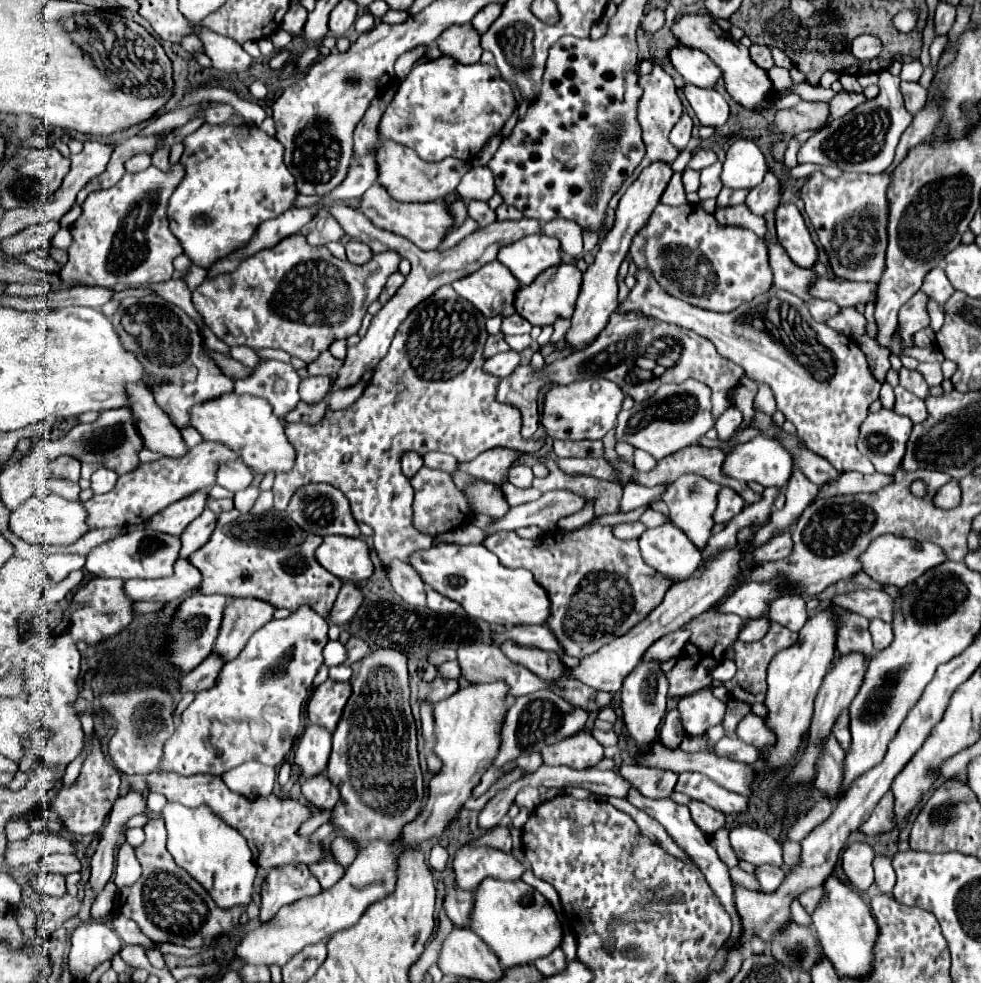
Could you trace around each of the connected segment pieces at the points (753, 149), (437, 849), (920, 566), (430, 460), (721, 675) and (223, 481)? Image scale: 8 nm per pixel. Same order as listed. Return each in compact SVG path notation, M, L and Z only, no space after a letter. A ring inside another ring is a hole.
M737 140L729 146L721 180L729 188L753 188L769 172L763 152L751 140Z
M440 844L435 845L431 851L428 863L435 871L441 872L445 869L449 854Z
M891 534L875 538L871 542L871 546L867 548L867 552L861 556L863 570L875 582L893 584L893 586L899 586L899 588L915 582L915 578L923 576L927 570L943 564L945 560L947 560L947 556L933 542L911 542L909 538L899 538L899 536L891 536Z
M429 452L429 454L423 456L423 460L425 460L425 466L443 470L447 474L455 474L455 470L459 466L457 458L453 458L451 454L443 454L443 452Z
M723 660L721 666L715 666L715 670L711 670L711 678L719 682L725 682L733 676L735 676L735 664L731 660Z
M235 460L231 464L221 464L215 476L217 476L217 484L231 492L239 492L247 488L253 480L253 472L241 460Z

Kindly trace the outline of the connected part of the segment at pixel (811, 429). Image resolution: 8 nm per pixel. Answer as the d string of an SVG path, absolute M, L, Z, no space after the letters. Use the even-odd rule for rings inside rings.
M637 270L635 278L637 278L637 284L629 292L625 302L621 304L621 312L639 310L645 316L653 316L657 320L677 324L681 328L693 330L693 332L709 338L723 358L729 358L731 362L735 362L737 366L741 366L745 370L745 376L749 380L753 380L757 384L767 384L771 388L775 402L777 402L777 410L783 412L785 420L795 424L799 436L803 438L805 446L811 452L827 458L829 462L833 460L833 466L839 472L845 472L845 470L855 470L861 474L875 472L871 462L863 454L859 454L857 438L859 438L859 426L867 418L871 402L879 400L881 382L877 382L873 378L869 364L865 360L865 354L861 352L861 348L857 346L855 340L837 334L835 330L827 328L825 324L815 322L809 314L807 304L801 298L797 298L785 290L773 288L761 296L755 296L751 302L747 302L731 312L711 312L711 310L695 308L679 298L671 298L647 270Z

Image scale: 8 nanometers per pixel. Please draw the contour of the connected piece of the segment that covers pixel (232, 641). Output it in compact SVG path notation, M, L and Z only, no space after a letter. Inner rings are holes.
M229 598L215 650L225 660L233 660L245 648L247 640L273 620L273 612L275 608L259 598Z

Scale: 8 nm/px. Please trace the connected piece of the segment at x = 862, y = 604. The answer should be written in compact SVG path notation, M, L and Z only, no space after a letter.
M855 590L845 594L837 594L833 602L841 602L845 609L861 614L865 618L881 618L885 622L891 622L893 618L893 598L881 590Z

